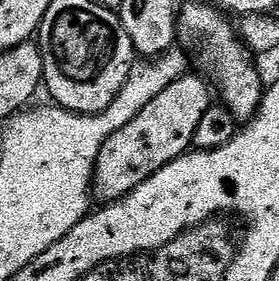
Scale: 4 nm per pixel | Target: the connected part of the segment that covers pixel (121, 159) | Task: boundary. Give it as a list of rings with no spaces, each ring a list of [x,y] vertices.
[[[188,72],[174,80],[174,84],[154,96],[154,100],[150,100],[150,104],[146,104],[146,108],[126,124],[126,128],[118,128],[118,132],[102,144],[92,173],[91,197],[95,201],[97,198],[100,204],[119,202],[134,192],[134,188],[150,180],[154,172],[189,153],[193,149],[194,131],[198,129],[206,108],[213,104],[213,87],[199,73]]]

